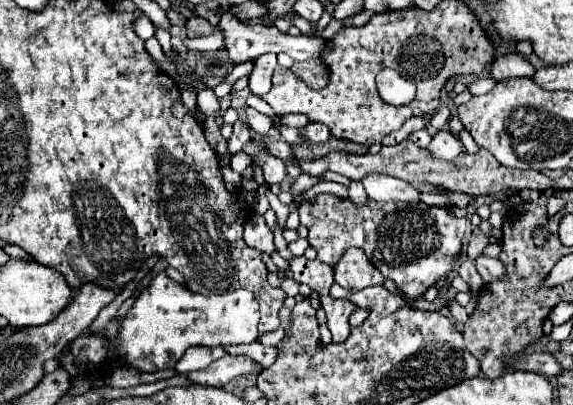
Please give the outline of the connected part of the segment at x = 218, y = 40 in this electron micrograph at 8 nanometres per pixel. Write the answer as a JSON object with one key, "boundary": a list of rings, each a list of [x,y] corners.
{"boundary":[[[214,32],[206,38],[196,38],[196,40],[184,40],[186,48],[190,50],[224,50],[224,34]]]}

